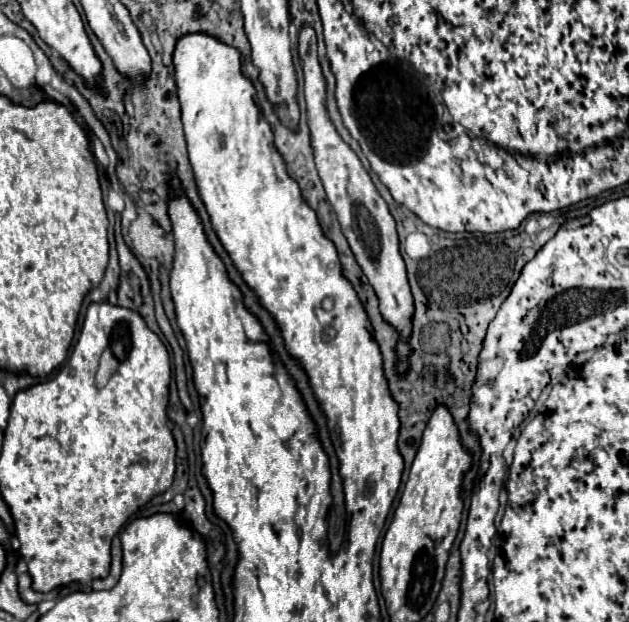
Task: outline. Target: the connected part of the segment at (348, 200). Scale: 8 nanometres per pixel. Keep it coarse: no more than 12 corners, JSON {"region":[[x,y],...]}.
{"region":[[311,25],[299,33],[315,165],[341,229],[401,331],[413,297],[395,219],[327,115]]}

